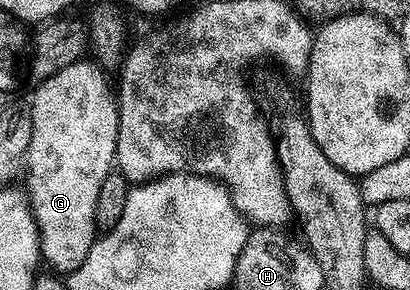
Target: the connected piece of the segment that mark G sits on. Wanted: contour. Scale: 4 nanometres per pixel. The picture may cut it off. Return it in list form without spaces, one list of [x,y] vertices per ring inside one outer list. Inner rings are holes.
[[[78,60],[68,67],[57,72],[56,75],[49,77],[43,83],[34,87],[35,95],[29,101],[29,109],[31,119],[33,120],[33,140],[29,140],[29,152],[25,163],[25,179],[27,178],[27,186],[25,185],[25,193],[31,208],[31,214],[35,218],[35,223],[39,226],[39,249],[41,258],[44,263],[47,262],[52,266],[55,272],[70,272],[76,270],[77,267],[85,260],[85,256],[89,256],[89,248],[95,243],[97,237],[97,227],[95,225],[95,213],[97,212],[97,195],[101,184],[105,181],[105,176],[109,176],[113,172],[116,165],[115,149],[117,148],[117,136],[119,135],[119,103],[117,101],[116,91],[107,83],[108,75],[102,66],[94,61]]]

